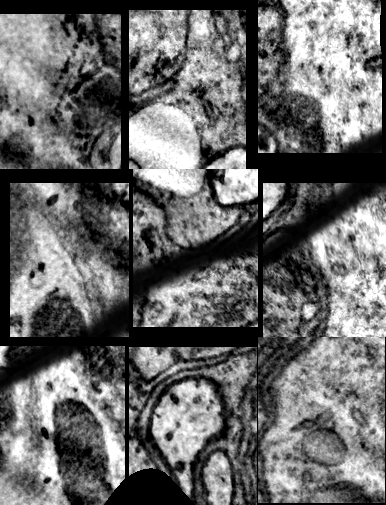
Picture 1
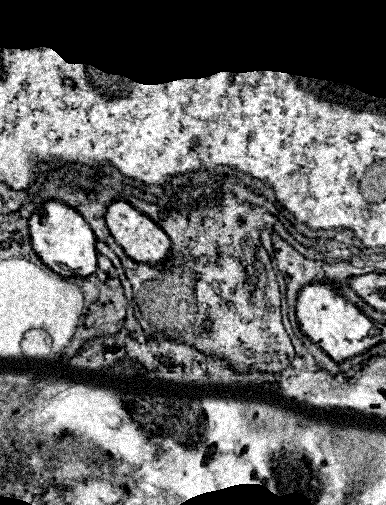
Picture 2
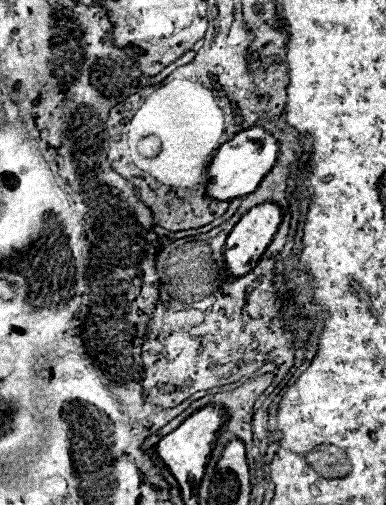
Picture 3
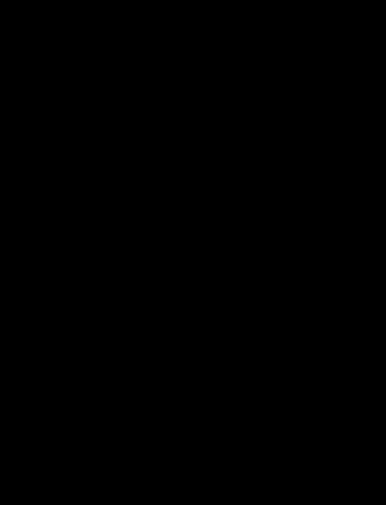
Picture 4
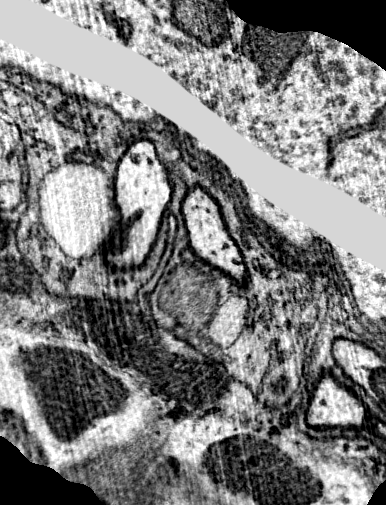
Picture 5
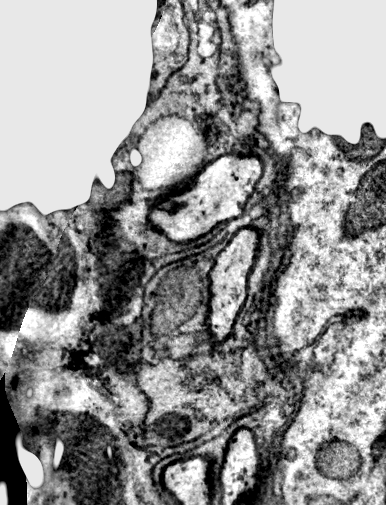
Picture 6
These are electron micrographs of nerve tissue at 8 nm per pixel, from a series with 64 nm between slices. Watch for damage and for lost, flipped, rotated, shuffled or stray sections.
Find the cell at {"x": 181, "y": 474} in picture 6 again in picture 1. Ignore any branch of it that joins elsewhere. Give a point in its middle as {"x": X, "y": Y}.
{"x": 191, "y": 414}

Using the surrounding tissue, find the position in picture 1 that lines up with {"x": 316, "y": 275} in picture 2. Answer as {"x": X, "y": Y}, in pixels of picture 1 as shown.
{"x": 221, "y": 401}

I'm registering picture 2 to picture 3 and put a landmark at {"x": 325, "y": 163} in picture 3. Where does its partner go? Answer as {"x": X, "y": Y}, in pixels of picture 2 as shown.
{"x": 76, "y": 158}

